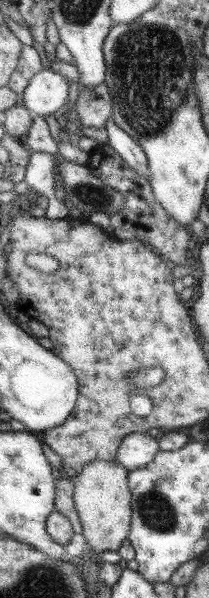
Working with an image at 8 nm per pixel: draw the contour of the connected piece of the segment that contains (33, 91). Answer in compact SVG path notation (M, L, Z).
M41 70L29 79L25 87L23 105L33 114L45 119L53 115L67 103L69 97L69 83L67 78L59 72Z

